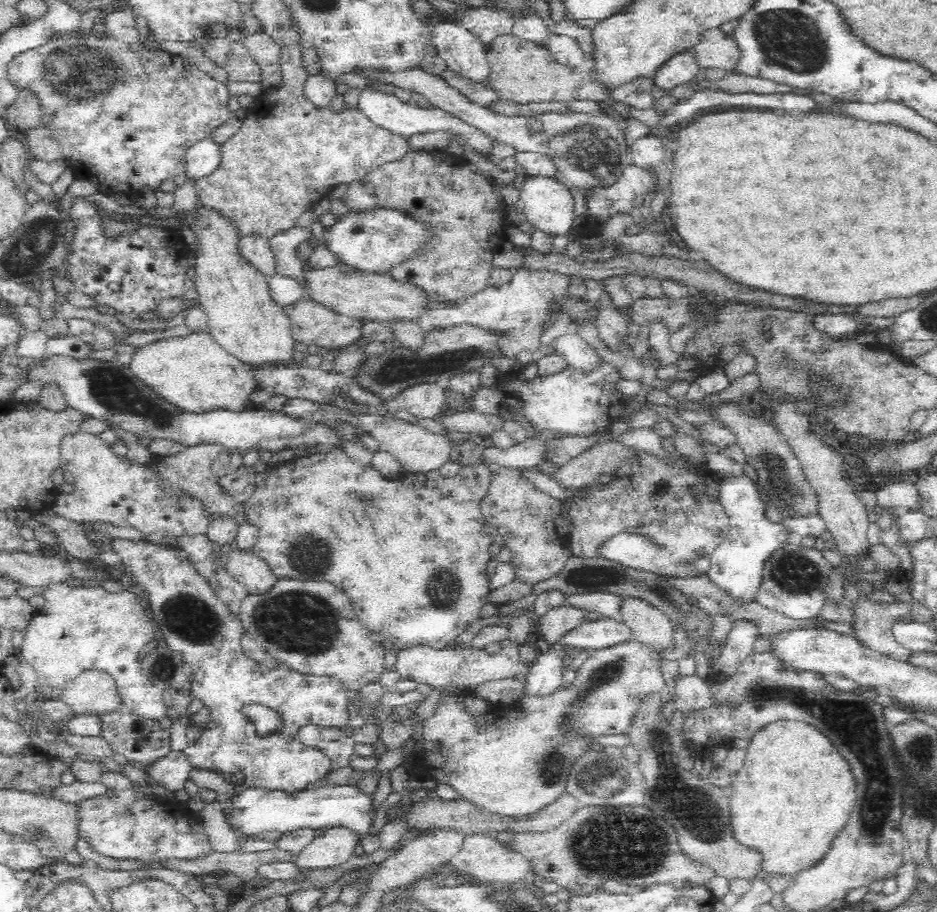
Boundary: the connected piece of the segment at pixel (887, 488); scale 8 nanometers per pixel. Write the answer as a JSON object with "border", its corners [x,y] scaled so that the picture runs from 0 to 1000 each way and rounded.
{"border":[[[955,523],[943,529],[939,535],[933,537],[938,559],[967,556],[981,557],[981,544],[978,534],[971,527]]]}

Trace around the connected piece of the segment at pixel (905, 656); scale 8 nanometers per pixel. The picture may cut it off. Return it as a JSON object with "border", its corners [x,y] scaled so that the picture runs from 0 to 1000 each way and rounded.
{"border":[[[918,651],[909,668],[912,675],[911,697],[928,711],[954,724],[969,727],[975,715],[958,706],[951,694],[951,686],[961,677],[966,677],[969,670],[968,661],[941,661],[930,658],[924,651]]]}

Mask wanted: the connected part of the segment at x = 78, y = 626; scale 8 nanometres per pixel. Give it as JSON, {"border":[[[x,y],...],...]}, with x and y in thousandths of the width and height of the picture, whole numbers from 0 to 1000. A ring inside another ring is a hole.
{"border":[[[69,638],[46,645],[47,662],[25,691],[20,721],[30,726],[45,751],[67,753],[86,735],[104,732],[120,740],[127,772],[147,786],[171,791],[177,785],[174,757],[152,735],[149,721],[164,703],[164,683],[140,646],[115,649],[105,639],[75,644]]]}

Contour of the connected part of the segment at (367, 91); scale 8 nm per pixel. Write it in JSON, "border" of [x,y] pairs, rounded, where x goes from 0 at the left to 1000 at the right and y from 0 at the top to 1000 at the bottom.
{"border":[[[392,94],[384,99],[382,105],[382,117],[391,124],[391,128],[397,132],[397,135],[403,136],[403,138],[408,138],[418,145],[436,150],[455,145],[479,145],[486,151],[494,151],[511,169],[520,171],[524,167],[524,152],[521,149],[518,149],[512,141],[496,135],[482,125],[478,125],[478,122],[474,122],[470,117],[464,117],[460,114],[459,118],[448,118],[444,113],[430,112],[420,103],[412,103],[412,101],[403,99],[403,96],[399,99],[399,96]]]}

